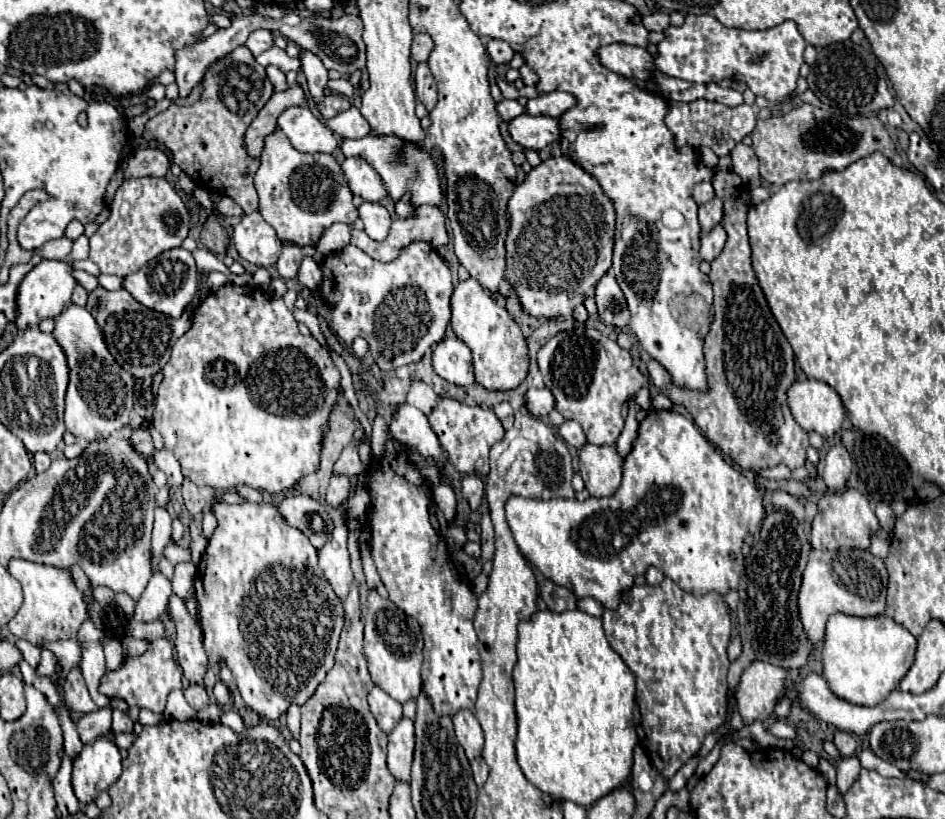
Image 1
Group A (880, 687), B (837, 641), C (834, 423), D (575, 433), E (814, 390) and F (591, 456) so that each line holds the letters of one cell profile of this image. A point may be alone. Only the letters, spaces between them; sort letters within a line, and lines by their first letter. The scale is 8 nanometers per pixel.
A B
C E
D
F

